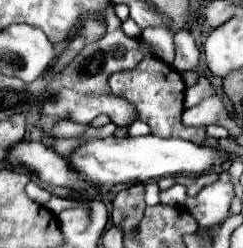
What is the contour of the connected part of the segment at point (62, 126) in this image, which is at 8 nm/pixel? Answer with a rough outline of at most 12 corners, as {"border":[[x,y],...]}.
{"border":[[60,121],[54,127],[54,135],[80,137],[88,125],[74,121]]}

